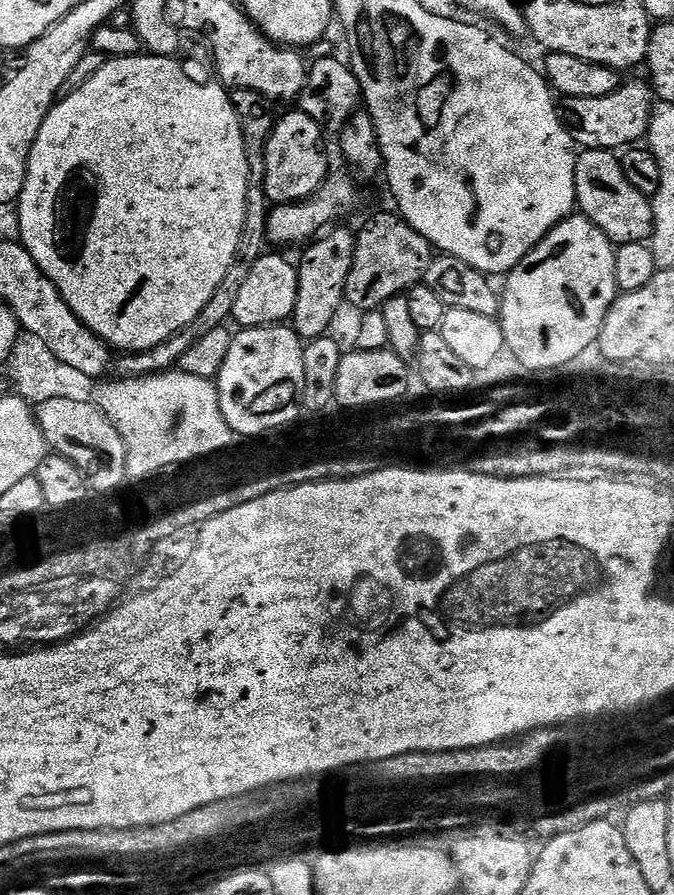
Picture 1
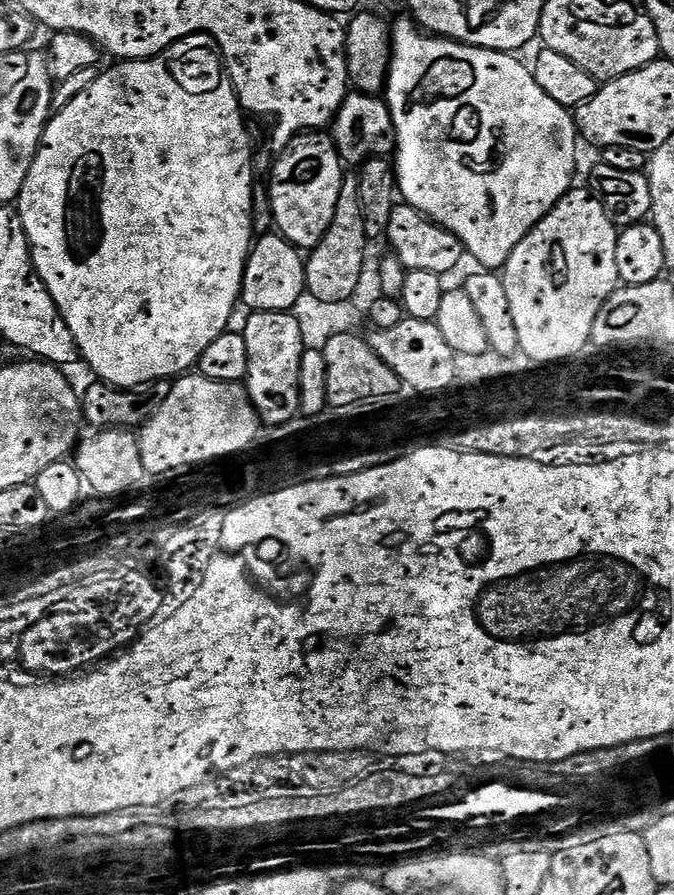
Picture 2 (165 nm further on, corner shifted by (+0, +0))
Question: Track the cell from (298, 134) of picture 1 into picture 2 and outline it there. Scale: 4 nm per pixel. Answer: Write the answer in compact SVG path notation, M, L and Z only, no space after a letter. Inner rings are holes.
M320 130L295 136L275 159L272 184L267 185L275 231L295 248L314 249L318 242L322 242L326 230L330 230L330 222L334 222L334 210L338 210L338 194L342 194L346 165L331 135Z

